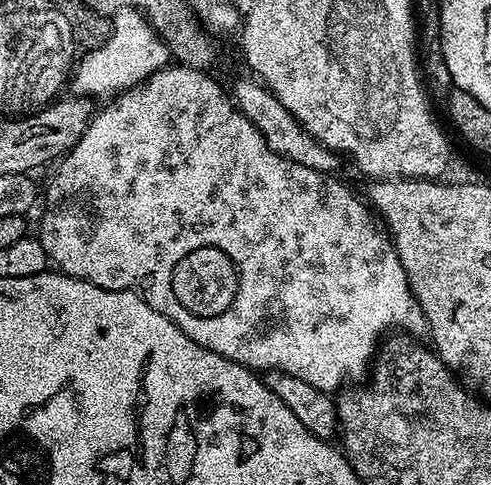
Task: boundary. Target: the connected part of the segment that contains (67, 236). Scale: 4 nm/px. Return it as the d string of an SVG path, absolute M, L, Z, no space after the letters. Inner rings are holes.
M167 65L154 72L144 82L121 91L107 104L109 107L104 107L101 111L99 108L93 114L80 140L59 160L60 168L57 169L48 192L45 195L43 192L42 203L48 208L40 219L38 232L42 249L46 249L49 260L65 275L73 275L75 279L86 279L102 289L135 291L158 313L174 321L174 325L178 325L182 333L186 333L186 337L190 337L198 345L208 343L206 349L211 351L216 347L216 339L224 339L224 331L228 331L228 327L236 323L236 319L232 319L232 315L236 315L236 309L248 307L244 299L252 299L252 319L240 319L236 327L245 332L248 331L248 327L252 327L252 339L260 339L260 343L252 343L256 351L248 351L248 347L244 347L244 355L236 355L233 361L237 363L239 359L268 359L268 363L256 363L252 370L257 373L282 371L286 375L298 375L302 381L314 385L314 389L329 393L339 392L367 376L370 364L377 354L378 344L382 336L388 333L383 331L388 331L391 327L401 327L404 330L401 332L409 336L423 336L426 331L424 314L412 295L408 278L402 269L402 263L398 261L392 240L382 230L373 208L361 196L360 200L350 188L343 187L331 174L306 169L306 165L298 165L274 153L274 149L266 145L260 130L237 108L233 96L224 95L223 89L210 75L207 70ZM192 247L220 247L220 251L228 251L228 255L232 255L232 259L240 263L240 275L244 275L244 279L240 279L240 295L236 295L236 303L228 308L228 315L216 315L216 319L206 321L196 319L196 315L188 315L184 307L180 307L180 303L172 299L172 291L168 291L168 271L172 271L172 267L176 267L176 259L184 259L184 251L192 251Z

